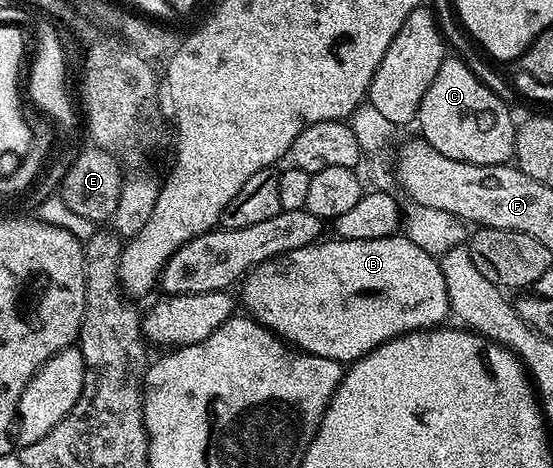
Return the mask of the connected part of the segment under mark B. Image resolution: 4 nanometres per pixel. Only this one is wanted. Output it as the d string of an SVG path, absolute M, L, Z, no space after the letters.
M404 234L374 240L339 240L336 238L328 240L325 238L316 244L308 244L299 250L283 252L280 256L258 264L243 277L239 284L240 288L239 300L240 303L241 300L245 303L244 311L252 319L258 320L264 328L269 328L276 336L280 336L286 344L307 354L315 354L319 358L331 358L342 362L352 362L361 356L366 356L371 350L375 350L381 344L386 344L388 340L394 340L397 336L408 336L411 332L420 332L444 325L445 316L450 315L447 282L443 282L440 259L427 254L427 250L419 250L419 246L415 246L415 242L408 240Z

